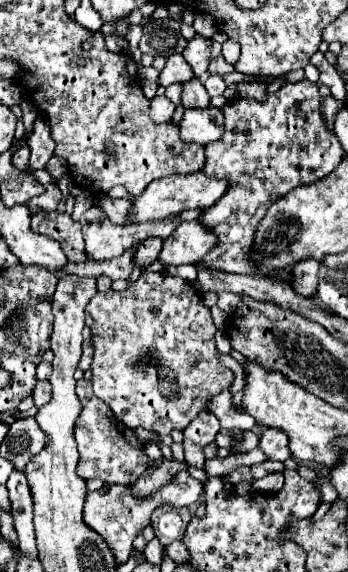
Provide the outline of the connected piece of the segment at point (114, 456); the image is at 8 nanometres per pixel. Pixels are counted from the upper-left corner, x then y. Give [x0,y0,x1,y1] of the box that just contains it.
[76,378,150,486]

